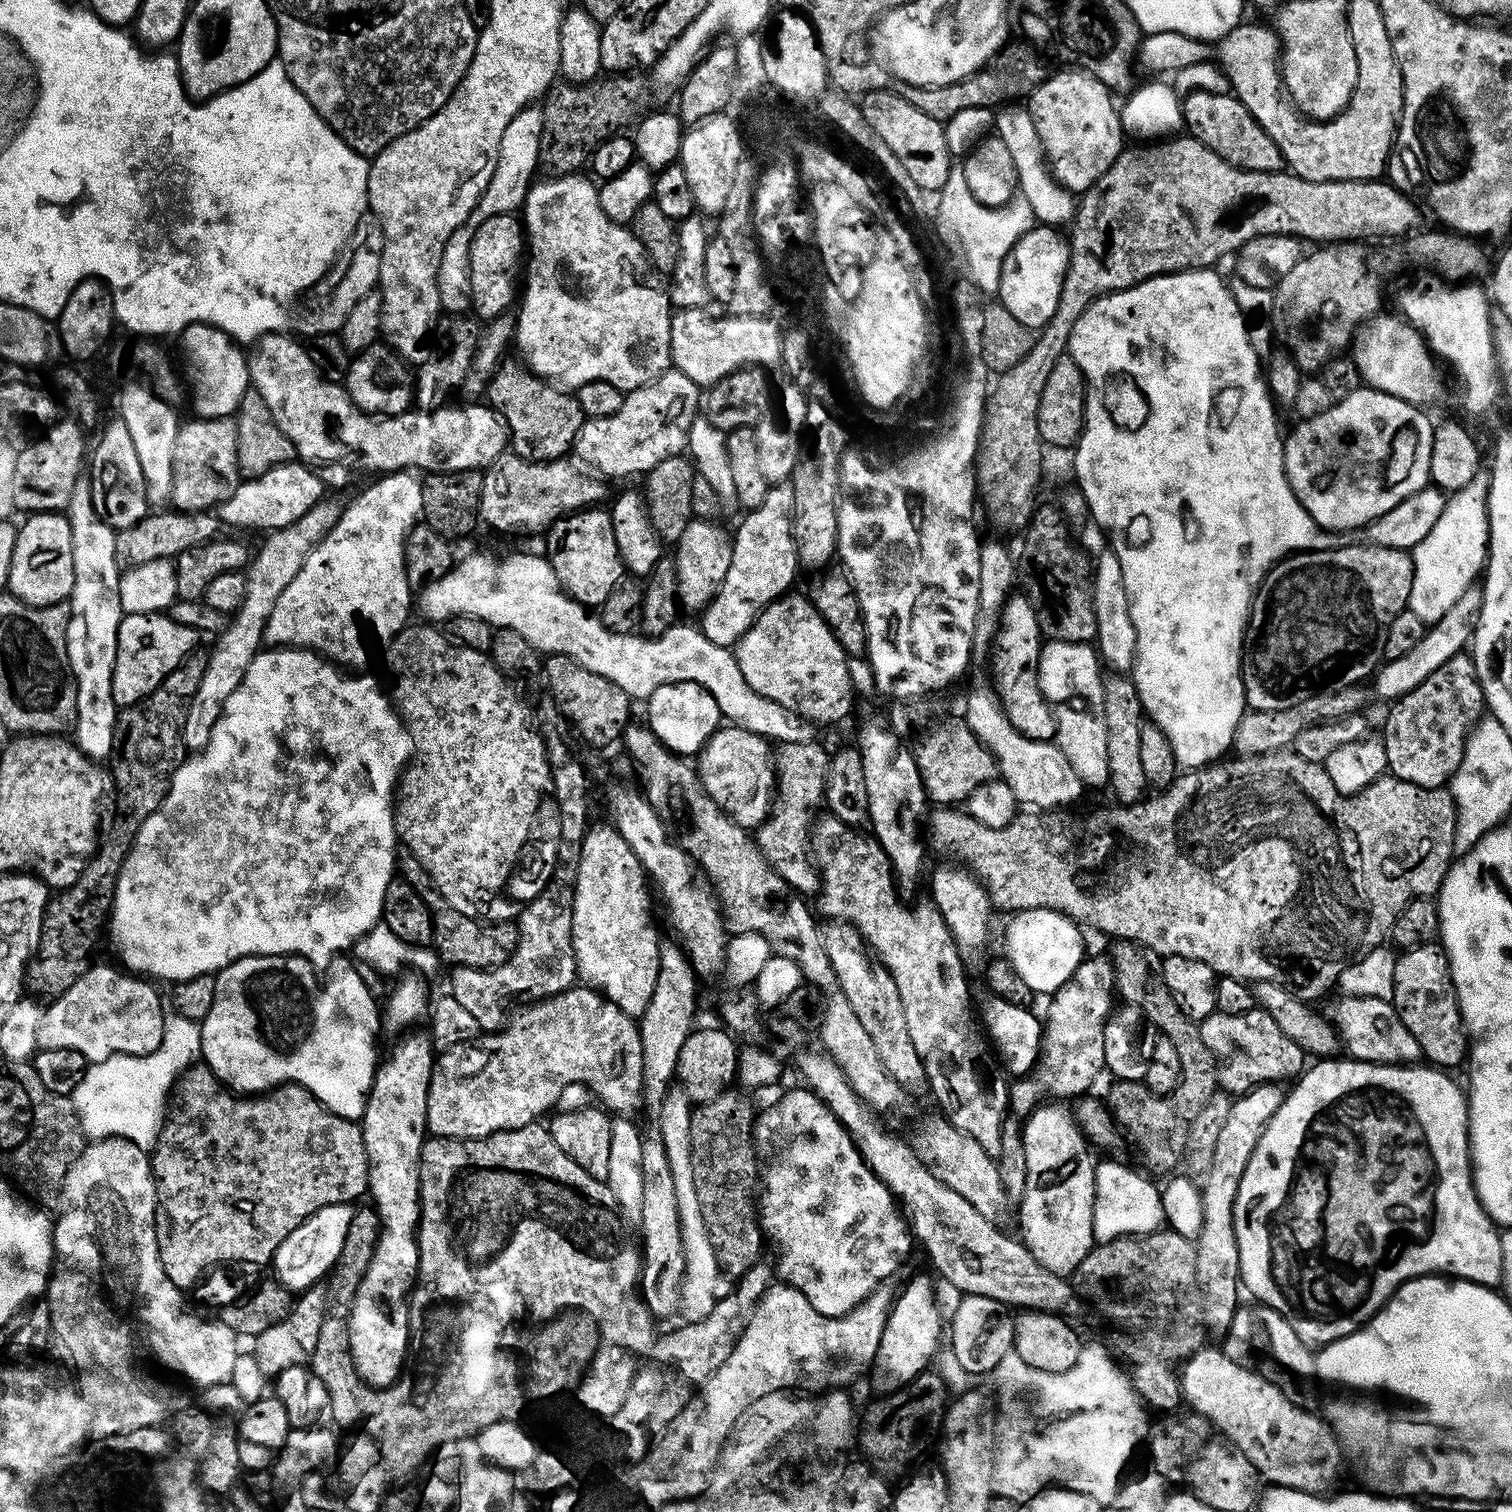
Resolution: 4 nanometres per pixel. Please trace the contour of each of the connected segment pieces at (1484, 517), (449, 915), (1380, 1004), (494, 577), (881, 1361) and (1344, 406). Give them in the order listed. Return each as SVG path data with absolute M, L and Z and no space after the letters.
M1477 474L1464 488L1451 493L1447 497L1447 504L1442 510L1441 517L1434 522L1432 529L1420 542L1411 549L1412 558L1412 585L1406 601L1407 607L1418 616L1425 626L1437 624L1454 606L1458 598L1467 588L1473 587L1472 580L1481 575L1486 564L1488 552L1488 480L1483 475Z
M404 850L399 853L398 872L423 898L425 906L432 913L432 944L448 966L490 969L508 963L509 958L512 957L509 948L498 948L496 936L492 936L492 940L484 940L478 934L478 930L480 932L490 930L490 922L481 922L477 917L458 914L458 910L450 907L443 894L432 885L432 880L426 874L422 864L414 858L412 852Z
M1340 994L1340 997L1326 1009L1343 1045L1349 1048L1357 1060L1374 1060L1379 1063L1407 1064L1421 1059L1418 1038L1406 1030L1406 1022L1397 1014L1391 1000L1361 996L1359 994Z
M520 552L504 558L492 558L484 554L472 554L462 562L457 561L451 571L436 579L434 583L425 585L419 593L416 607L425 621L436 624L443 623L455 616L476 616L486 621L493 628L510 628L530 642L532 648L542 654L562 654L570 656L586 670L604 676L607 680L626 691L631 699L644 700L658 685L672 684L674 681L692 681L702 686L718 702L720 713L728 717L739 727L758 733L759 736L774 742L788 742L793 739L792 728L800 722L795 712L780 703L762 698L752 690L741 670L738 668L735 653L725 645L710 642L695 625L688 626L682 622L667 625L658 637L648 637L636 632L615 632L605 627L599 617L585 605L576 602L567 594L557 581L553 566L543 555Z
M916 1276L901 1292L895 1293L876 1356L872 1359L870 1377L878 1387L888 1388L884 1390L899 1390L929 1367L928 1359L937 1355L939 1344L940 1308L936 1305L932 1280L928 1276Z
M1363 386L1358 390L1354 390L1353 393L1350 393L1348 396L1341 396L1335 402L1329 403L1327 407L1324 407L1322 411L1318 413L1314 413L1312 416L1303 417L1299 422L1300 425L1297 426L1296 429L1293 430L1292 433L1287 433L1286 439L1284 440L1284 469L1286 470L1286 474L1288 475L1288 481L1290 482L1290 486L1294 490L1294 494L1300 499L1305 509L1308 512L1312 513L1312 516L1316 519L1317 525L1323 526L1324 524L1328 528L1356 528L1359 529L1361 526L1368 524L1369 521L1374 520L1375 518L1383 515L1386 509L1389 506L1393 506L1401 501L1402 498L1406 497L1413 491L1414 485L1412 486L1411 482L1408 479L1416 480L1419 476L1422 478L1428 476L1428 467L1430 466L1430 446L1432 445L1432 430L1433 425L1431 423L1428 424L1428 420L1423 416L1421 409L1414 404L1408 404L1402 398L1398 398L1397 396L1392 396L1388 392L1381 392L1380 389L1374 388L1371 386Z

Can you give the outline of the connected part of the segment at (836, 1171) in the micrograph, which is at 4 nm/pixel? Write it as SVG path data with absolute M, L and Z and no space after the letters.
M803 1087L792 1088L777 1104L772 1104L764 1113L757 1115L754 1120L754 1143L756 1145L756 1158L758 1161L758 1223L761 1233L768 1236L776 1243L776 1264L774 1272L783 1283L792 1285L818 1310L827 1316L844 1316L854 1306L858 1306L876 1288L885 1283L887 1276L892 1276L896 1272L896 1267L904 1260L904 1255L911 1250L914 1245L914 1237L910 1231L909 1221L902 1211L901 1205L895 1196L892 1195L891 1188L881 1182L876 1173L864 1163L863 1156L860 1155L857 1147L852 1142L852 1135L840 1125L840 1120L831 1112L826 1105L819 1100L816 1093L805 1090Z

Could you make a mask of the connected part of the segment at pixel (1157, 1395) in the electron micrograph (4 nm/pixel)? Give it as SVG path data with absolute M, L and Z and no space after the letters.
M1149 1230L1143 1234L1114 1236L1097 1243L1078 1269L1083 1295L1100 1307L1102 1315L1117 1320L1128 1331L1128 1336L1120 1340L1120 1352L1124 1355L1123 1363L1132 1364L1132 1387L1149 1409L1157 1408L1160 1414L1171 1413L1182 1404L1180 1378L1177 1369L1172 1369L1171 1360L1180 1362L1191 1356L1205 1343L1206 1337L1204 1302L1200 1299L1196 1269L1196 1246L1184 1236L1187 1235L1180 1230Z

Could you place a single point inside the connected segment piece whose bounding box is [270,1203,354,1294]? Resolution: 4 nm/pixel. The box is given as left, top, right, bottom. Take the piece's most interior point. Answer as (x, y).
(306, 1256)

